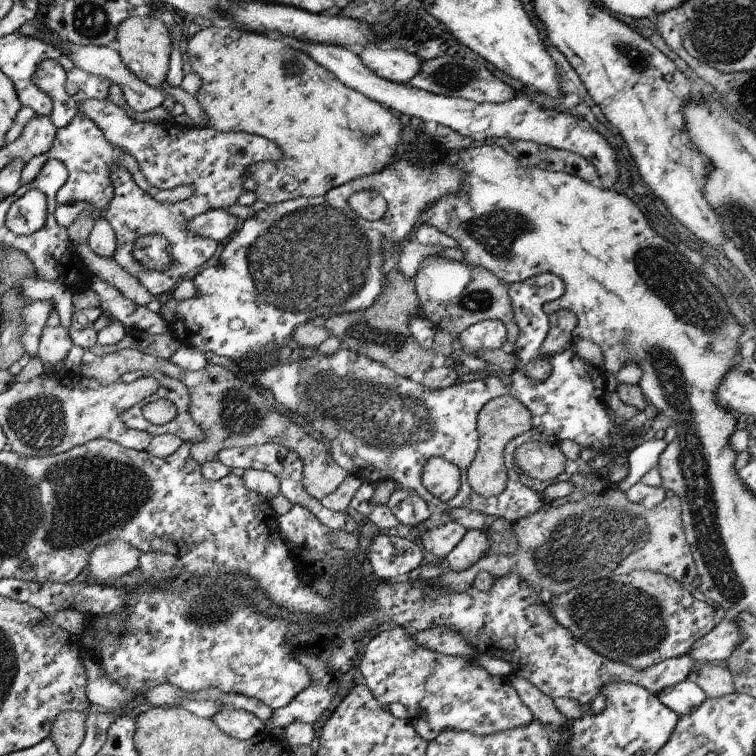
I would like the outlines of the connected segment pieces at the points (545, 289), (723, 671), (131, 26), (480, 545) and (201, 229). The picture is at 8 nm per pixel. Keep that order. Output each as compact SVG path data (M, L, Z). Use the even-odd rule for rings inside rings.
M554 272L538 274L531 279L507 285L509 301L514 313L514 320L518 324L518 340L513 344L514 353L518 357L516 376L524 379L540 380L544 382L548 374L552 372L552 366L540 352L540 346L548 334L548 314L543 305L560 298L564 294L565 286L562 278Z
M724 662L699 664L693 681L704 690L707 698L720 698L735 692L732 674Z
M132 16L124 20L115 38L118 44L118 54L127 69L152 88L160 89L166 82L170 66L170 52L172 52L169 29L168 22L162 22L155 16Z
M468 530L462 540L445 556L445 564L453 571L468 570L488 550L485 530Z
M214 209L196 216L191 222L191 230L196 236L206 236L222 242L239 229L240 223L236 216L228 214L225 209Z

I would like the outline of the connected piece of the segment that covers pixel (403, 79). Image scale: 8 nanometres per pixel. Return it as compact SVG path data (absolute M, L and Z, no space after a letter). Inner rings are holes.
M371 45L364 47L359 56L372 72L398 84L407 84L423 67L419 56L399 48L386 49Z

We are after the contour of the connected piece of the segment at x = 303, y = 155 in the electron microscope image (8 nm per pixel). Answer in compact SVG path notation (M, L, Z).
M224 25L203 27L189 39L185 60L202 80L196 100L206 116L206 127L218 132L246 132L272 140L282 154L278 163L252 164L248 174L256 180L256 204L270 196L268 179L280 173L280 200L310 196L324 196L332 188L362 176L382 172L396 156L402 144L402 122L397 113L362 93L348 88L324 66L316 64L289 40L278 36L253 33Z

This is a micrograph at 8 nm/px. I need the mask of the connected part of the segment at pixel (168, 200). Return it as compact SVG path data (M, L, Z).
M80 111L72 118L72 122L64 128L56 130L52 148L48 152L32 157L28 161L24 172L22 172L22 184L32 182L43 170L44 164L50 159L56 159L66 166L68 171L66 182L61 186L57 192L58 204L67 202L90 202L96 208L105 209L106 200L111 201L114 194L114 185L112 184L111 171L112 168L128 168L128 172L134 178L136 184L143 189L145 193L149 193L160 204L176 204L186 199L190 199L195 194L195 189L190 186L179 186L172 188L172 190L164 190L156 188L144 176L143 170L140 169L139 162L131 154L126 154L117 145L113 145L106 137L106 134L99 128L86 113L82 114Z

